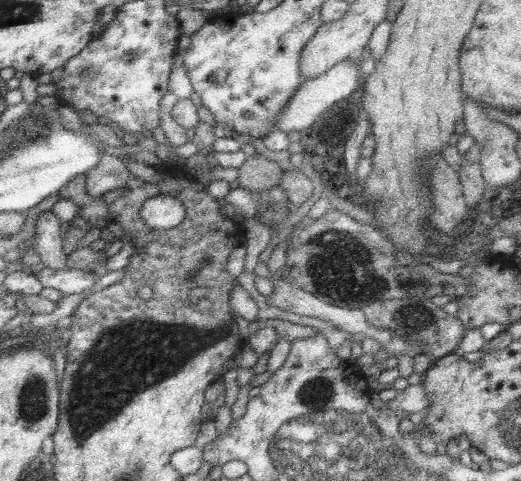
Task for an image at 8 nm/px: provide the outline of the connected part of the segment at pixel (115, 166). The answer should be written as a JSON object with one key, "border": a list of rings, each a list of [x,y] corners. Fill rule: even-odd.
{"border":[[[102,155],[99,162],[86,172],[87,194],[91,198],[99,198],[105,192],[125,186],[133,175],[125,163],[123,157]]]}

